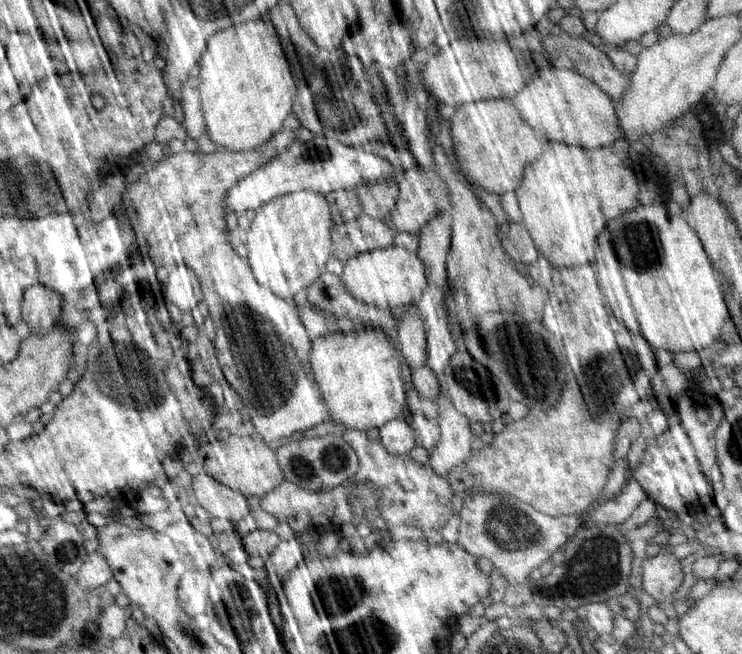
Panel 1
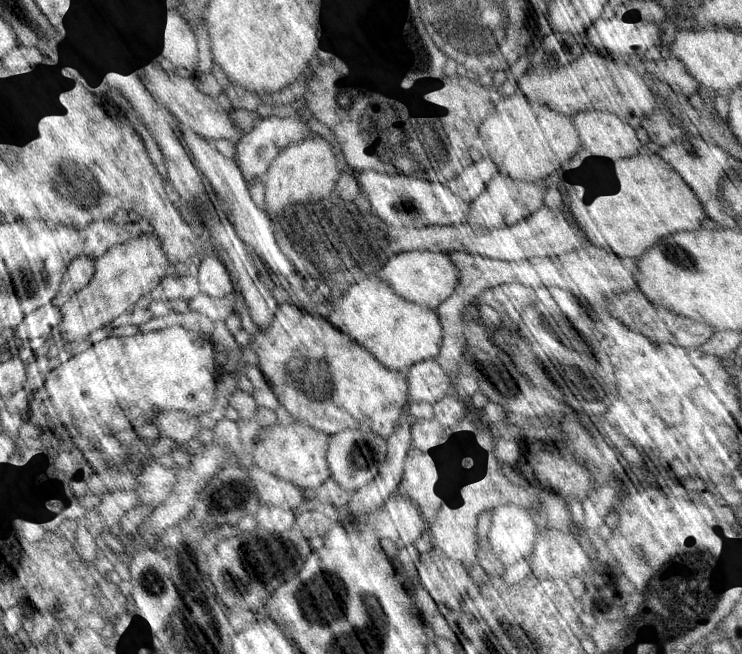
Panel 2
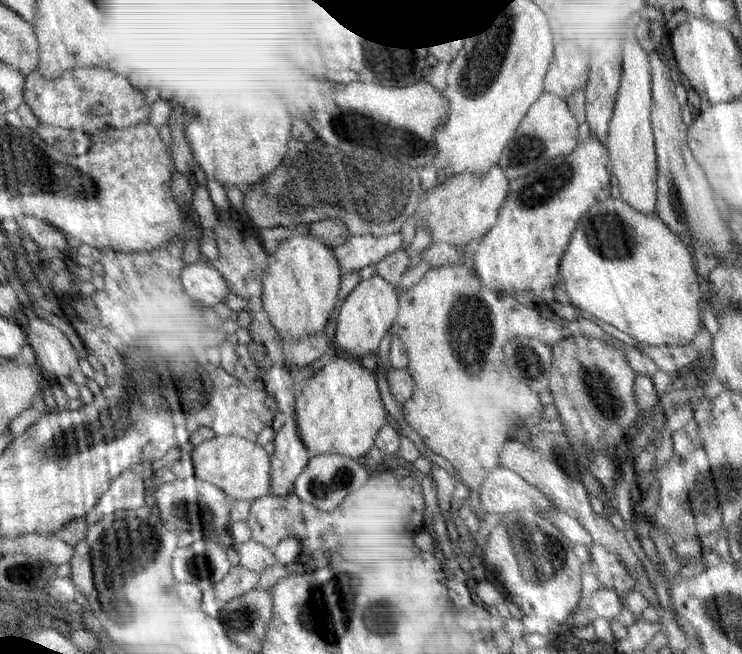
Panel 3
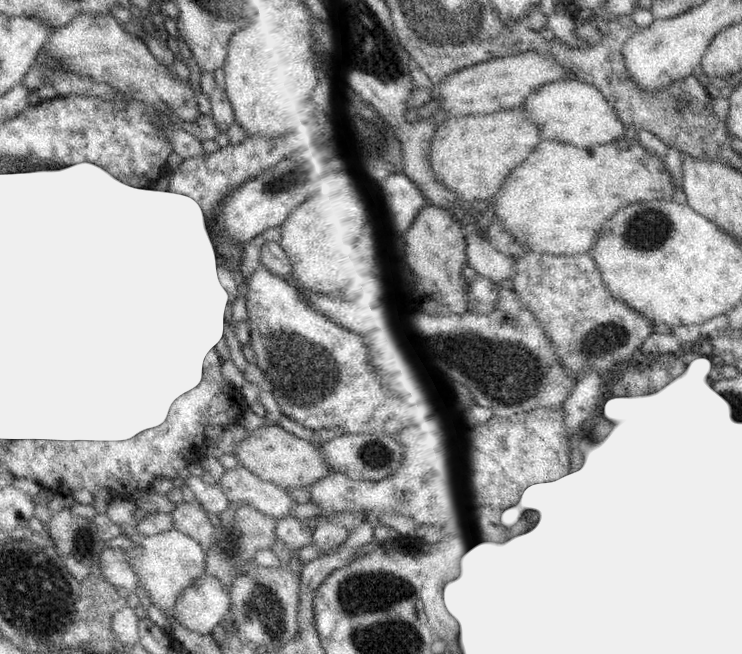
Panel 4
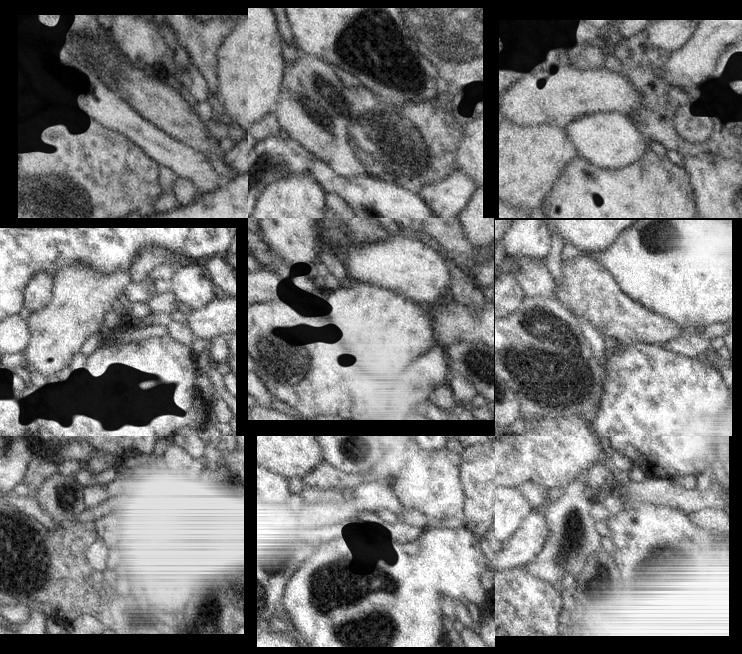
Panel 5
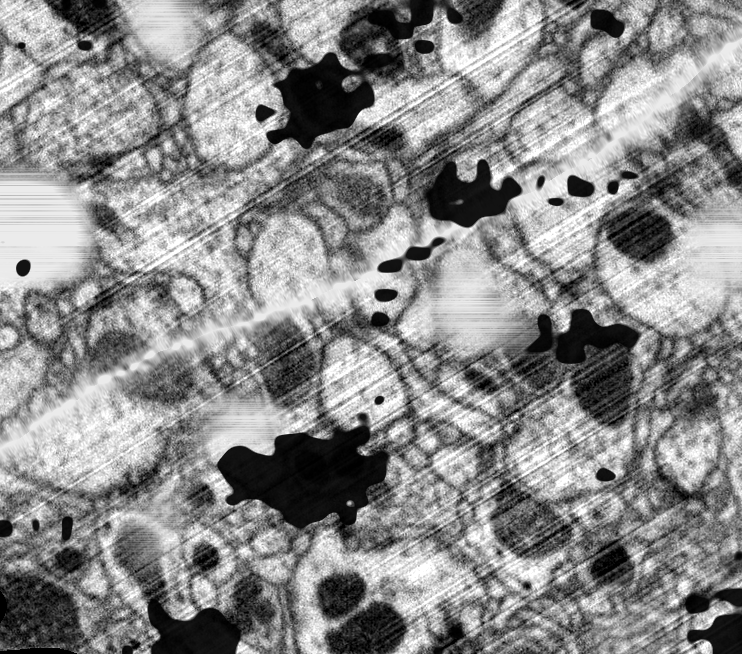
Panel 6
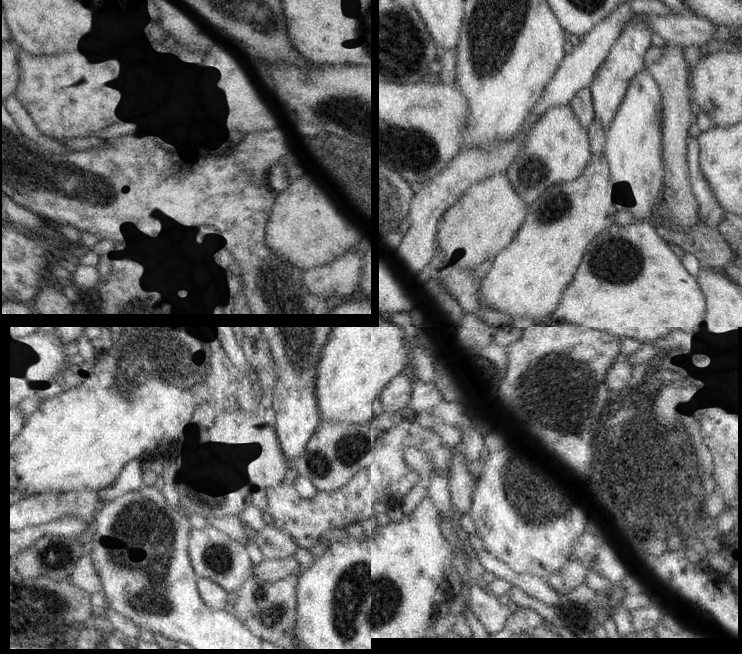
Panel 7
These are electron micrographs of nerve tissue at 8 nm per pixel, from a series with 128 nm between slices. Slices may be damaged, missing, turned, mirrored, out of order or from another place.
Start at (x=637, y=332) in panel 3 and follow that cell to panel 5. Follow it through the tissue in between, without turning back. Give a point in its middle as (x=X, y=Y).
(x=696, y=270)

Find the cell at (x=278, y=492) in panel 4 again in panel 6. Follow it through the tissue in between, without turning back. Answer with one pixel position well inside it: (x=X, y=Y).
(x=208, y=492)

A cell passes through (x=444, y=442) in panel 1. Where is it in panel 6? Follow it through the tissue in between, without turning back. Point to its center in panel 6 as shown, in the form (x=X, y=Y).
(x=458, y=465)

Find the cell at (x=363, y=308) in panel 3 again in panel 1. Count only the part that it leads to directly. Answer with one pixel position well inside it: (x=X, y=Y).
(x=390, y=278)

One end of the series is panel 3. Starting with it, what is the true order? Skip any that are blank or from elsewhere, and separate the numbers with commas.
3, 7, 6, 1, 4, 5, 2

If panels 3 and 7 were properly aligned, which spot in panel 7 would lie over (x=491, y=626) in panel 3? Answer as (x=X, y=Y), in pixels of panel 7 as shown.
(x=483, y=596)

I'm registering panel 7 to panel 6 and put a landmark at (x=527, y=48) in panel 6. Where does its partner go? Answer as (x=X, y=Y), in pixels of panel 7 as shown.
(x=548, y=56)

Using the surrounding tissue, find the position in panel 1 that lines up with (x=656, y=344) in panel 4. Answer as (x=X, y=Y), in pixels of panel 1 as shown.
(x=674, y=365)

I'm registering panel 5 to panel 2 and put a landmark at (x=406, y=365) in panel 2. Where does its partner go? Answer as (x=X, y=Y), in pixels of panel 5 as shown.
(x=407, y=361)

